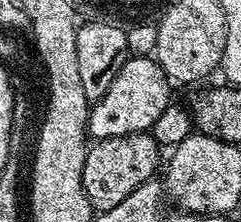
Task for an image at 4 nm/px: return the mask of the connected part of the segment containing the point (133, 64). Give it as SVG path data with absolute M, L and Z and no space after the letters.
M130 56L120 66L120 74L112 78L112 86L108 86L108 94L93 101L88 121L88 132L94 140L104 138L120 138L120 134L136 134L150 132L156 118L164 114L166 108L171 107L170 88L172 82L164 74L157 60L149 57Z

